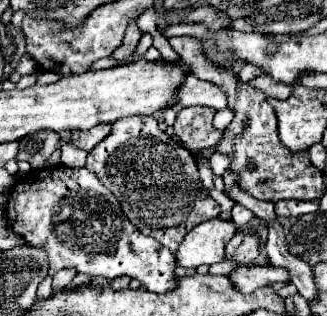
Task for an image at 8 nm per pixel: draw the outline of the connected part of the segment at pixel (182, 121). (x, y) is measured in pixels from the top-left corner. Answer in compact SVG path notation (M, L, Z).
M193 106L193 108L181 108L177 112L177 120L175 120L175 136L181 138L183 146L187 150L205 150L215 146L221 136L223 130L217 130L213 126L213 116L215 116L215 108L209 106Z

